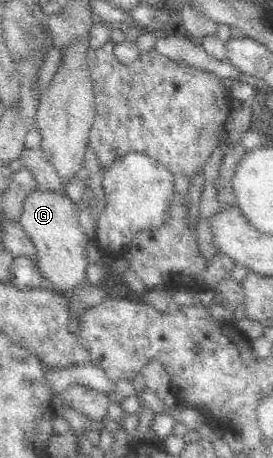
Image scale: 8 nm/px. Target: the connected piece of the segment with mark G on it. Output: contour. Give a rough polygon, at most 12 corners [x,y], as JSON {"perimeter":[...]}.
{"perimeter":[[35,186],[19,223],[57,293],[85,285],[79,206]]}

